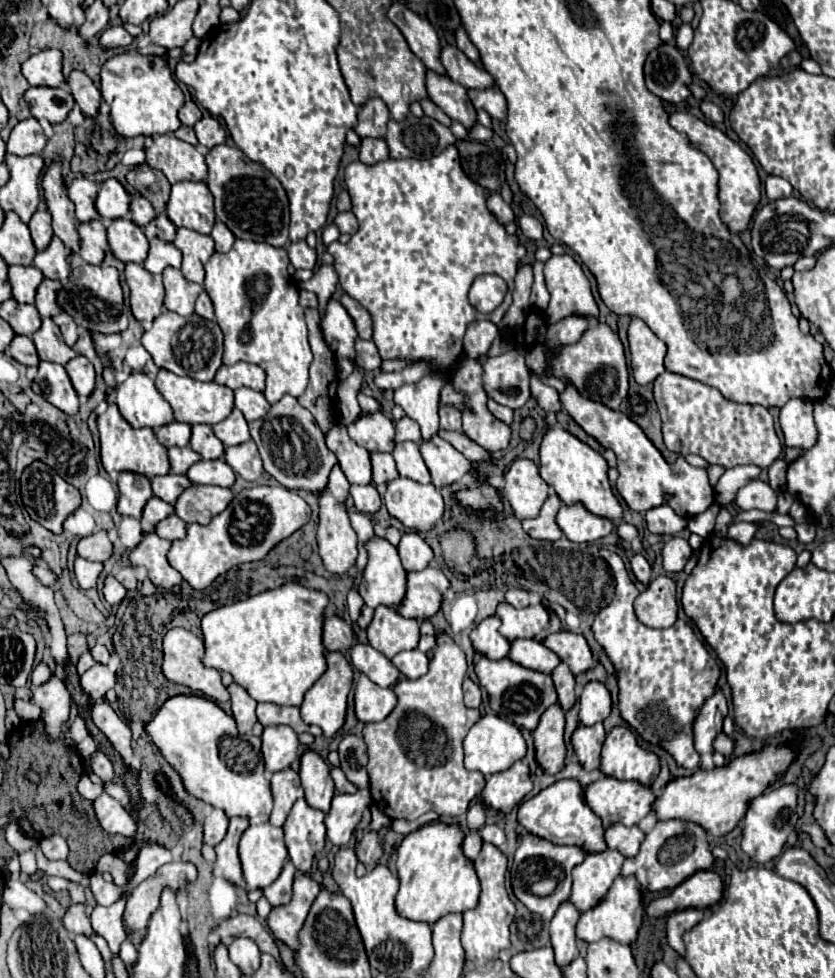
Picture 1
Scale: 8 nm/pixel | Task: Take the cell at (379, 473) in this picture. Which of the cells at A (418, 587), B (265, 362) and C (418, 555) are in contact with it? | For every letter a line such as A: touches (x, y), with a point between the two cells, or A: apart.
A: apart
B: apart
C: apart

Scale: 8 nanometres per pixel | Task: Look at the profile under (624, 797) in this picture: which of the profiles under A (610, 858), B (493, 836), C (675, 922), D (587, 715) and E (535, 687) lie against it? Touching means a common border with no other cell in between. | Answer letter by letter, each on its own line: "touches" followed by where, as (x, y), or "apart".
A: apart
B: apart
C: apart
D: apart
E: apart

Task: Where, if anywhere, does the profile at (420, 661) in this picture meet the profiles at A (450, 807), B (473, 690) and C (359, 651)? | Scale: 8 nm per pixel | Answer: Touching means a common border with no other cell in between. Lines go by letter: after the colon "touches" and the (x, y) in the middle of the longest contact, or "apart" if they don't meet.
A: touches (421, 675)
B: apart
C: touches (396, 667)

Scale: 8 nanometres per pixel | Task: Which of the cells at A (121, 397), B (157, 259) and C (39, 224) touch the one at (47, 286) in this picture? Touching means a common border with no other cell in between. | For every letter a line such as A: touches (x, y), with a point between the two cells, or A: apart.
A: apart
B: apart
C: apart

